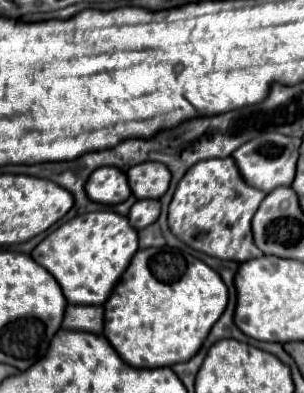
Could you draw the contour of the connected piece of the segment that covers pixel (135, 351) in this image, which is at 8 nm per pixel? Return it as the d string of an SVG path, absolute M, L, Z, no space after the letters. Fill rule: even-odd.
M169 246L139 250L105 302L105 338L129 366L169 366L197 354L229 304L221 276L205 262Z

